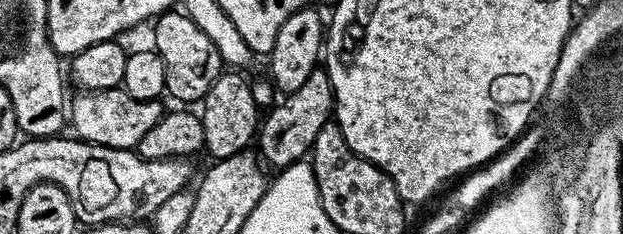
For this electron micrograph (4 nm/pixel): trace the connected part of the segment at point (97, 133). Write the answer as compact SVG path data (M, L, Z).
M121 88L78 92L75 98L73 95L72 101L69 103L68 122L71 127L74 125L73 133L83 142L95 142L97 146L107 146L117 150L134 150L138 141L152 129L152 124L156 124L162 118L164 113L162 104L158 100L136 100L132 96L128 96L128 92Z

